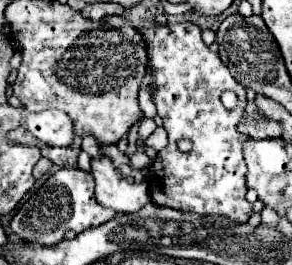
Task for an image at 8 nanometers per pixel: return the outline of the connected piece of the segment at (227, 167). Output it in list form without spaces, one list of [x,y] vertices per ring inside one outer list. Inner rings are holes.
[[[144,21],[138,29],[146,49],[148,49],[148,69],[150,69],[150,85],[154,87],[154,105],[158,107],[158,115],[164,121],[164,129],[168,131],[168,145],[158,151],[154,163],[148,171],[148,187],[152,203],[160,207],[172,207],[182,213],[198,213],[198,215],[224,215],[232,223],[246,223],[252,215],[252,205],[246,201],[246,183],[244,183],[244,157],[242,145],[248,135],[238,133],[236,125],[244,117],[246,107],[246,89],[230,75],[228,67],[222,63],[218,53],[210,51],[202,37],[200,27],[194,23],[168,23],[158,25]],[[224,91],[234,91],[238,95],[238,105],[232,111],[226,111],[220,103],[220,95]],[[180,139],[188,139],[192,143],[190,151],[180,151]]]

